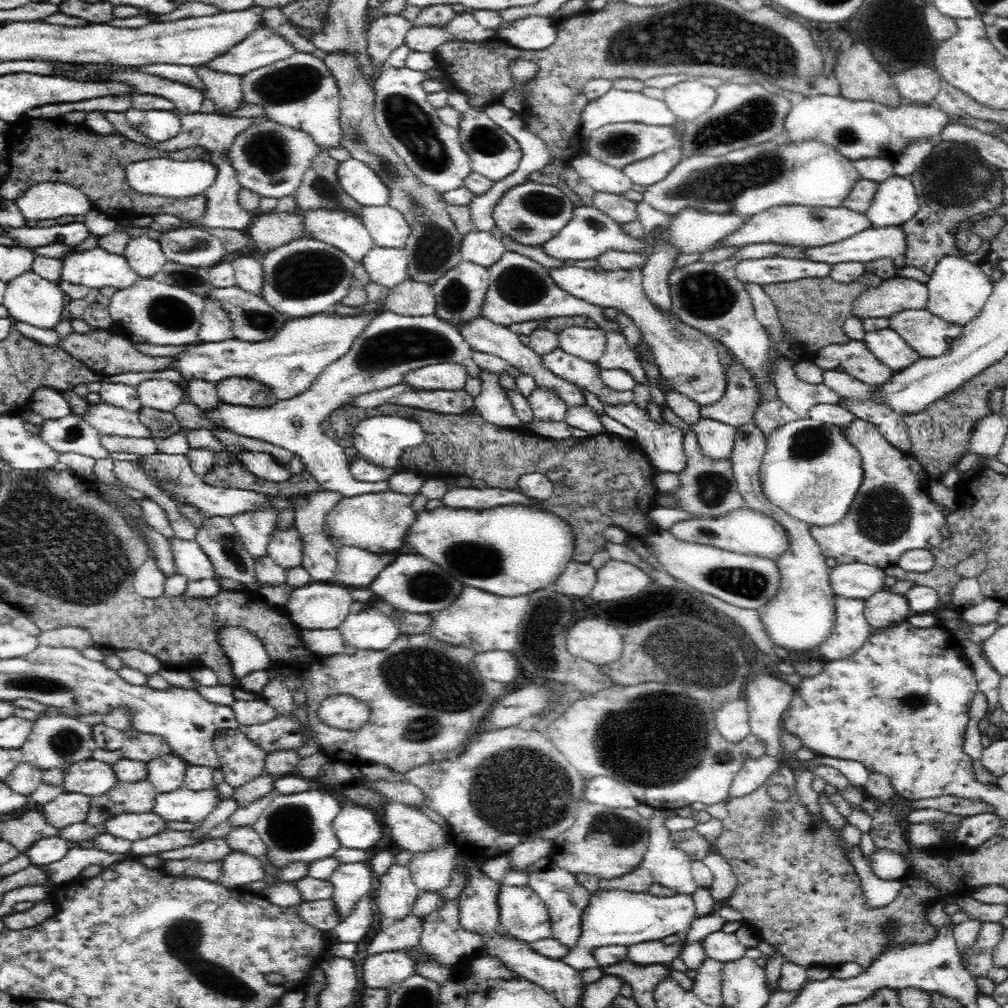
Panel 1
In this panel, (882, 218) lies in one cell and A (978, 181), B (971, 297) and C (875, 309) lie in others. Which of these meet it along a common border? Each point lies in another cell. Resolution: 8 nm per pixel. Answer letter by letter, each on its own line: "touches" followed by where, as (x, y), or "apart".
A: touches (917, 199)
B: apart
C: apart

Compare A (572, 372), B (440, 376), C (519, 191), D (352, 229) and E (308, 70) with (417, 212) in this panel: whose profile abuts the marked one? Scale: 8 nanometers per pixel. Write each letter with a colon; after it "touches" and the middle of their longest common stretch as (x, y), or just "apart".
A: apart
B: apart
C: apart
D: apart
E: touches (339, 100)

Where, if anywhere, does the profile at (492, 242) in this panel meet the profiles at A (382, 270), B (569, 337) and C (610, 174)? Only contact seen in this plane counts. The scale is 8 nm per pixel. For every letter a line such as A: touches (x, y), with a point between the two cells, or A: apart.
A: apart
B: apart
C: apart

